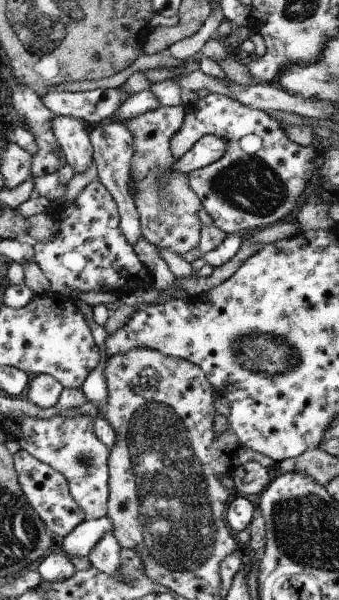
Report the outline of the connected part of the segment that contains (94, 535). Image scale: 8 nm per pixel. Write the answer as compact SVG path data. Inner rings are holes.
M107 516L97 520L84 520L64 536L62 549L70 558L86 557L104 533L112 530L113 525Z

